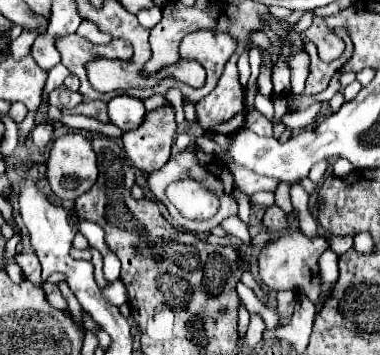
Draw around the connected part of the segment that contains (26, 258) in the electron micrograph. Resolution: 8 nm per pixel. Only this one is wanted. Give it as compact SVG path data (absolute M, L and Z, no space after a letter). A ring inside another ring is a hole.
M33 252L23 253L16 256L16 262L22 267L26 279L32 283L43 285L41 279L41 264Z

